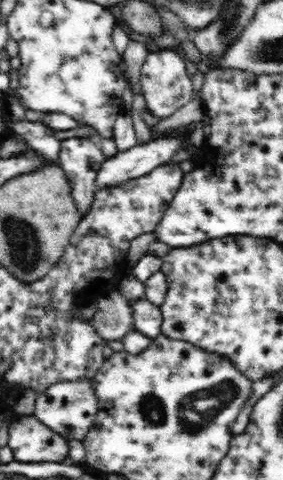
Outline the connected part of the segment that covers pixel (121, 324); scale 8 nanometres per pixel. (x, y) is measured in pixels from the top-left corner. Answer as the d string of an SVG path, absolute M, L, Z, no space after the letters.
M111 292L97 298L98 311L90 320L95 331L108 342L122 340L134 330L134 319L130 302L119 292Z

